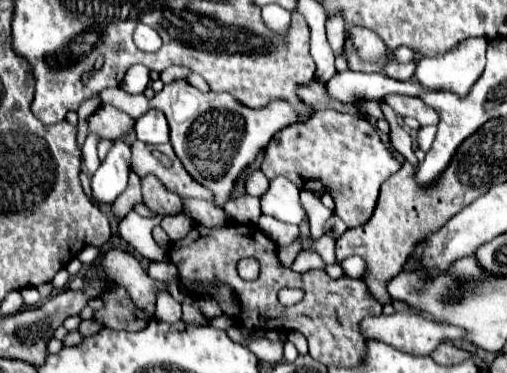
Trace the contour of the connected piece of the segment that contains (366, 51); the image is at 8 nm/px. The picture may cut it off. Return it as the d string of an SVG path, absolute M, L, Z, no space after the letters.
M356 27L352 35L354 35L352 41L354 41L354 45L358 49L358 55L362 59L366 59L366 61L374 61L376 59L378 61L378 57L382 59L382 55L388 53L386 45L380 43L380 39L374 35L374 31L364 29L364 27Z

